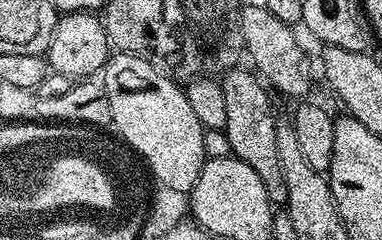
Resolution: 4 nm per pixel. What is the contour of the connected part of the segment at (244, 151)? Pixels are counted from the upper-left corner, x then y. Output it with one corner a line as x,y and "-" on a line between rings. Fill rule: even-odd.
241,70
226,71
219,79
223,97
227,101
227,121
223,130
227,133
227,141
231,141
233,155
251,165
255,173
259,173
269,200
275,205
284,205
287,201
287,185
283,181
283,169
279,165
279,145
275,141
279,116
273,112
273,103
269,100
270,92
266,84
252,70

